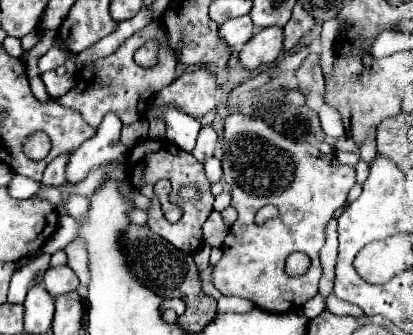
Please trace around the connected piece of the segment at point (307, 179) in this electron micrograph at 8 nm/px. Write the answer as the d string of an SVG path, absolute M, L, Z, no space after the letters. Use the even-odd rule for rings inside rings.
M240 112L226 118L222 152L222 170L230 184L232 206L238 212L238 220L224 240L222 260L214 268L214 286L224 296L246 298L268 312L300 308L306 302L304 290L318 290L322 276L318 252L326 242L326 224L346 202L356 182L356 172L352 166L340 164L334 152L322 154L312 144L294 142L276 132L262 116ZM266 204L274 204L280 216L264 226L256 226L254 214ZM292 252L306 252L310 256L312 266L304 276L292 278L284 272L284 262Z

